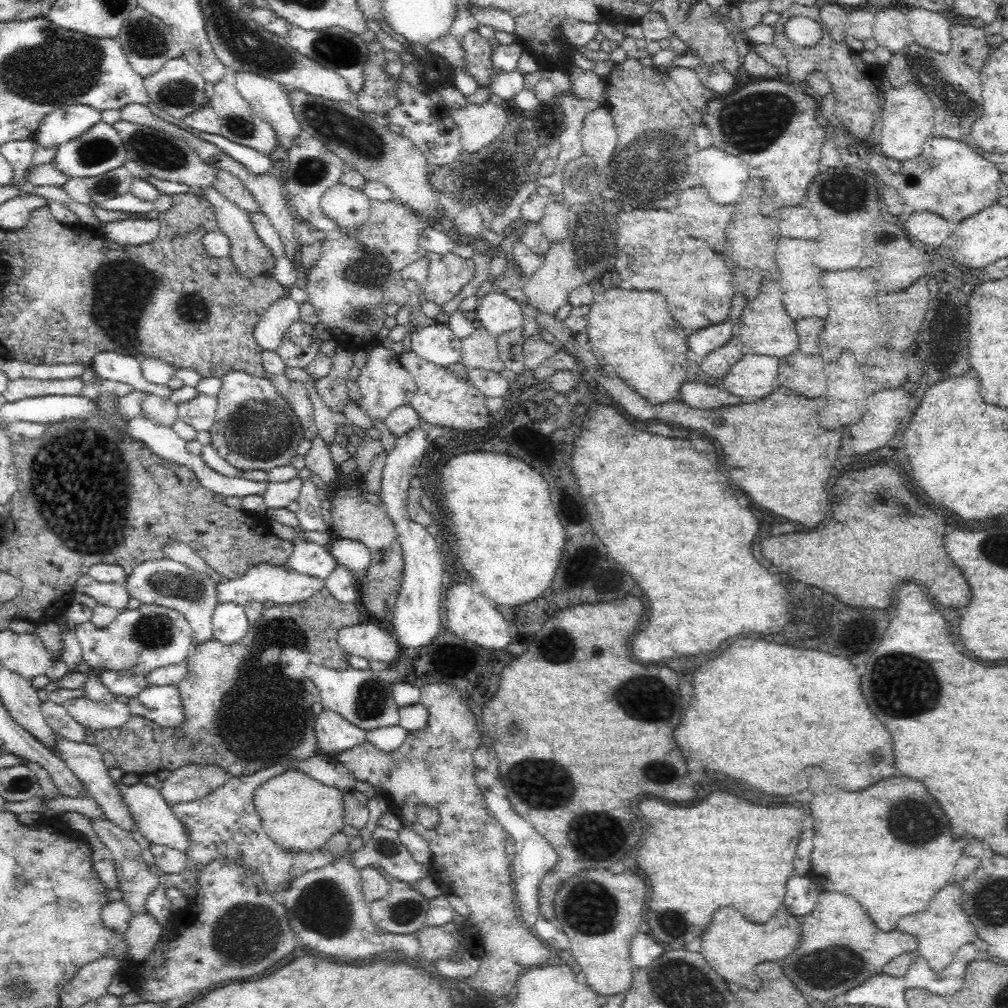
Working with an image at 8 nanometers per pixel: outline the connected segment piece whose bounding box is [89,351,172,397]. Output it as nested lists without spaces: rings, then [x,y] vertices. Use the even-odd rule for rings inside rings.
[[[103,351],[94,356],[89,367],[102,380],[114,380],[128,383],[140,391],[169,397],[172,390],[166,385],[148,382],[142,375],[140,358],[118,355],[111,351]]]

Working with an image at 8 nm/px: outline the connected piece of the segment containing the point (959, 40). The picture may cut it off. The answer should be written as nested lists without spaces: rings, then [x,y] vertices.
[[[953,24],[951,37],[953,45],[946,54],[922,48],[915,42],[893,53],[890,62],[881,68],[894,88],[912,83],[928,95],[934,107],[935,126],[931,130],[932,137],[961,141],[970,134],[974,121],[983,114],[981,70],[992,48],[986,42],[982,26]]]

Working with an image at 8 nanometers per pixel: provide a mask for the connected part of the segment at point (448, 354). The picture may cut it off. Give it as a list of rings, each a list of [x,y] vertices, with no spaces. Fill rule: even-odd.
[[[446,323],[417,327],[411,338],[411,352],[427,362],[443,367],[461,361],[461,340]]]

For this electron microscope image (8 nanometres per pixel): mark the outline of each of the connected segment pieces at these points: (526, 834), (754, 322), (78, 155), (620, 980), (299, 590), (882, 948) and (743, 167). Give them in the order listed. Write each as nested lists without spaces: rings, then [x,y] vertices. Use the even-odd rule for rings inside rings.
[[[492,790],[484,792],[488,811],[495,823],[502,825],[502,828],[514,838],[516,844],[515,855],[512,857],[511,870],[514,874],[514,890],[516,890],[515,900],[520,912],[520,920],[525,926],[533,926],[534,922],[541,917],[538,908],[538,882],[556,864],[557,854],[555,850],[530,826],[524,818],[518,816],[512,808],[510,802],[504,796],[498,796]]]
[[[764,279],[760,284],[756,298],[745,304],[737,326],[737,335],[740,336],[741,344],[747,354],[764,354],[780,359],[798,348],[799,337],[795,330],[795,320],[788,316],[782,306],[783,288],[778,282],[768,282],[768,280]]]
[[[103,120],[94,125],[92,129],[86,131],[81,137],[75,138],[66,144],[62,144],[54,154],[54,158],[50,163],[54,165],[54,169],[58,169],[60,173],[70,178],[82,178],[87,176],[92,178],[119,166],[123,166],[126,162],[127,151],[118,131],[113,125],[106,124]]]
[[[584,868],[563,882],[554,896],[553,905],[557,921],[568,935],[571,954],[584,970],[584,978],[586,978],[584,982],[588,982],[590,988],[603,998],[616,992],[625,992],[632,984],[636,967],[631,959],[631,942],[642,922],[644,902],[646,902],[646,886],[640,876],[628,870],[620,874],[612,874],[610,870]]]
[[[258,562],[251,566],[240,578],[222,579],[217,584],[218,602],[237,602],[244,606],[252,600],[256,602],[274,602],[274,604],[296,604],[310,598],[321,588],[325,587],[325,580],[300,574],[293,568],[284,565],[268,564],[267,562]]]
[[[836,892],[820,894],[820,900],[811,912],[800,920],[800,930],[799,944],[790,956],[784,958],[780,969],[802,994],[810,994],[820,1002],[832,1000],[834,996],[860,986],[864,980],[880,973],[882,967],[894,957],[917,946],[916,938],[912,935],[900,934],[896,930],[888,934],[882,932],[854,898]],[[834,944],[844,944],[844,950],[852,948],[856,954],[832,954]],[[816,952],[822,956],[812,956]]]
[[[718,148],[700,152],[700,176],[710,200],[716,204],[734,202],[750,178],[748,164],[744,160],[734,158]]]

